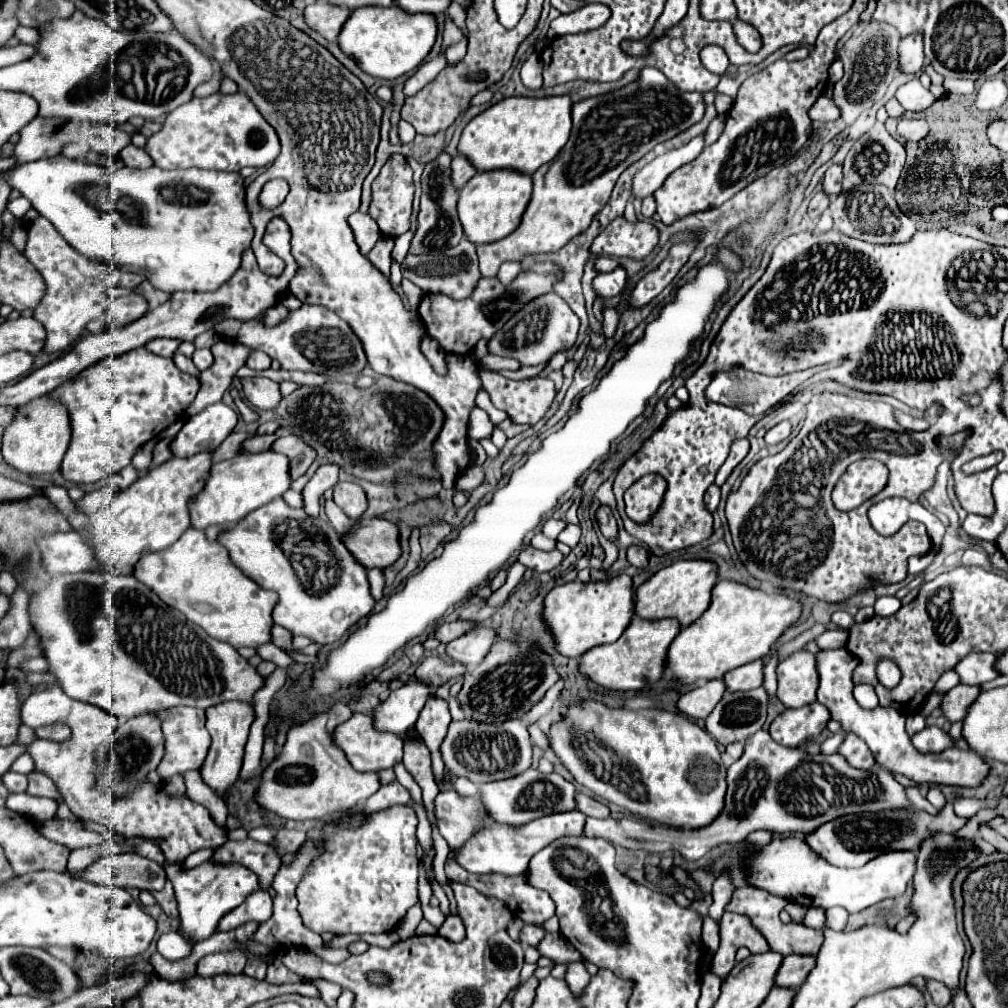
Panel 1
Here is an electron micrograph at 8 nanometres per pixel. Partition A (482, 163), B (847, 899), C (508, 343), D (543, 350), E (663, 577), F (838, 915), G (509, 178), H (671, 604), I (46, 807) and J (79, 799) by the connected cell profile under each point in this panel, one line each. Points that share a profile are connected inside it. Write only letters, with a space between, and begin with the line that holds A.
A
B
C D
E H
F
G
I
J

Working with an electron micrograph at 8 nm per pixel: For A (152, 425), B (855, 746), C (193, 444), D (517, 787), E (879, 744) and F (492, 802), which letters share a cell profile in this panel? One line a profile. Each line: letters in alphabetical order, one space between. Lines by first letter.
A
B
C
D F
E

